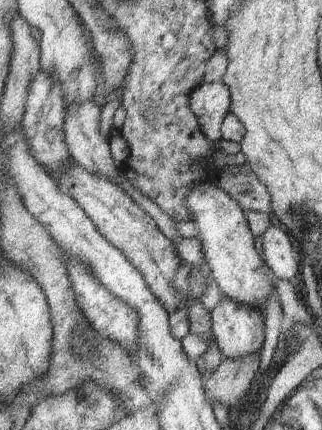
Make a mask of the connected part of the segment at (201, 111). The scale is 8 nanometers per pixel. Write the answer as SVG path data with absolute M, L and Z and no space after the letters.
M203 82L191 92L191 109L197 114L202 132L216 146L223 140L222 126L232 105L230 89L223 82Z

